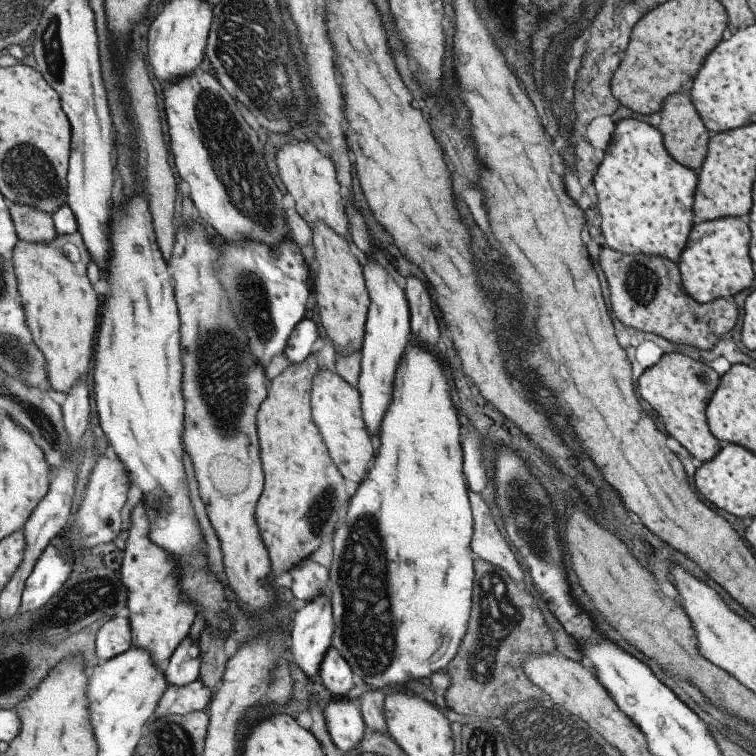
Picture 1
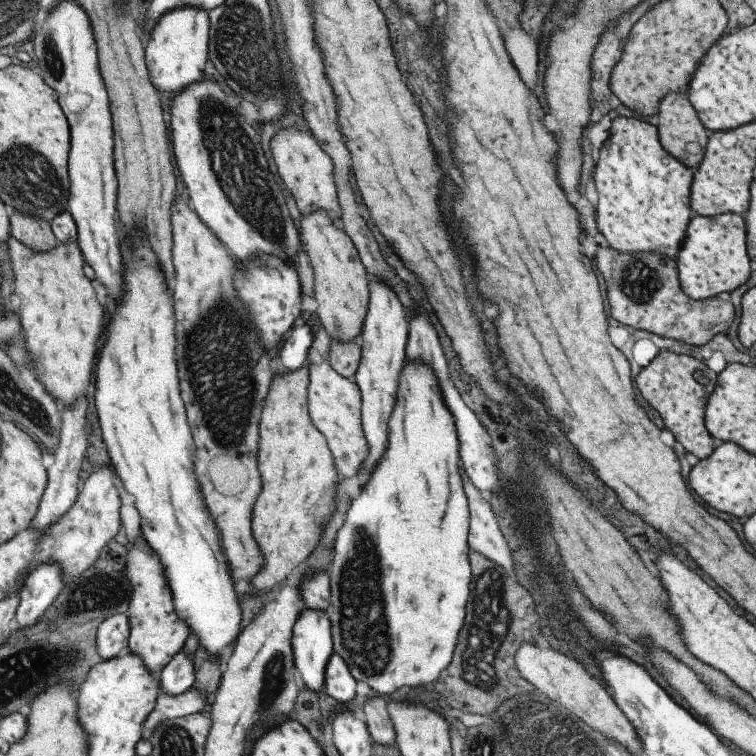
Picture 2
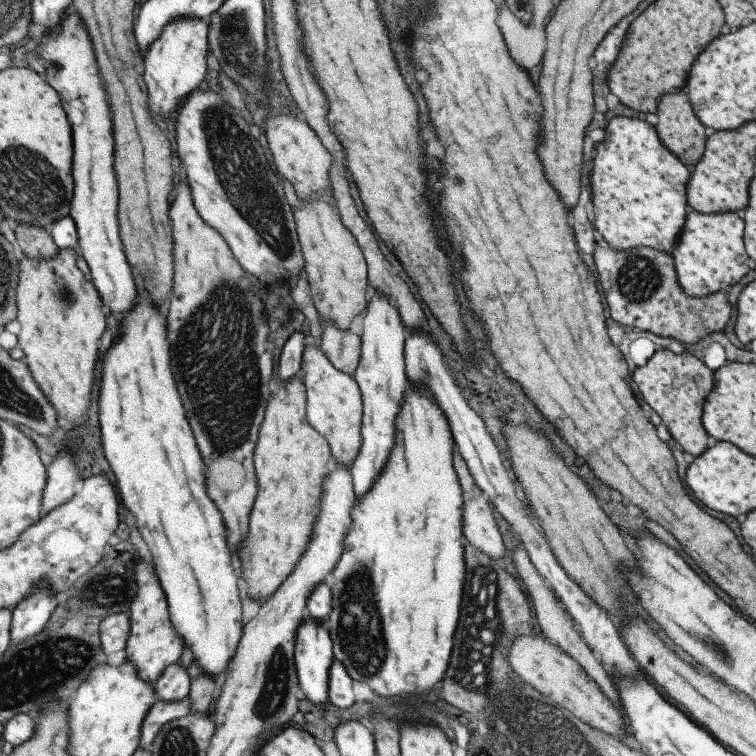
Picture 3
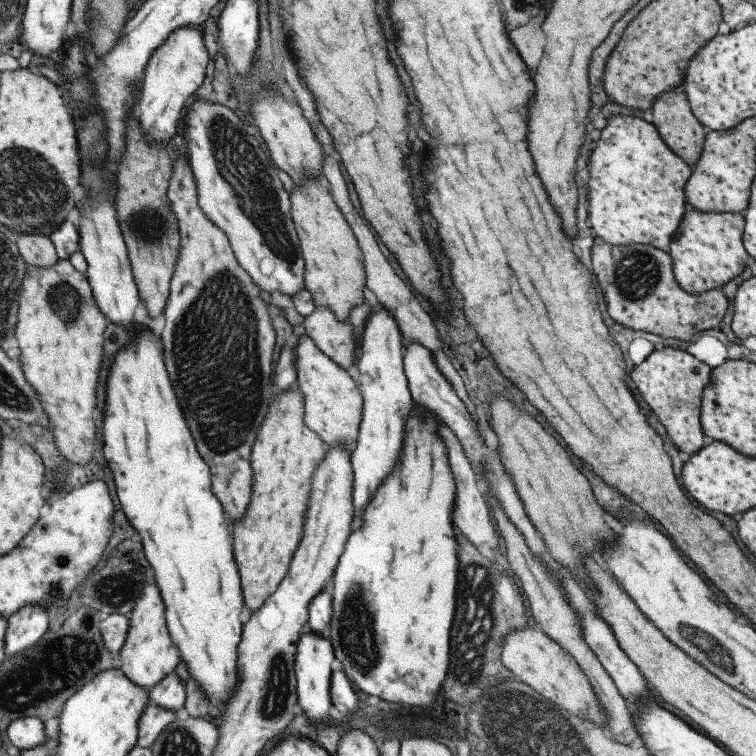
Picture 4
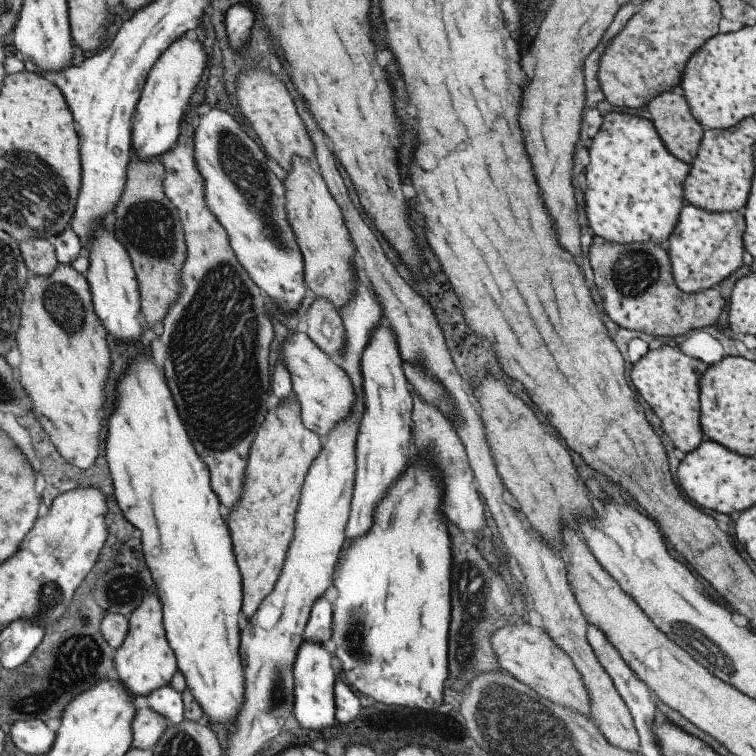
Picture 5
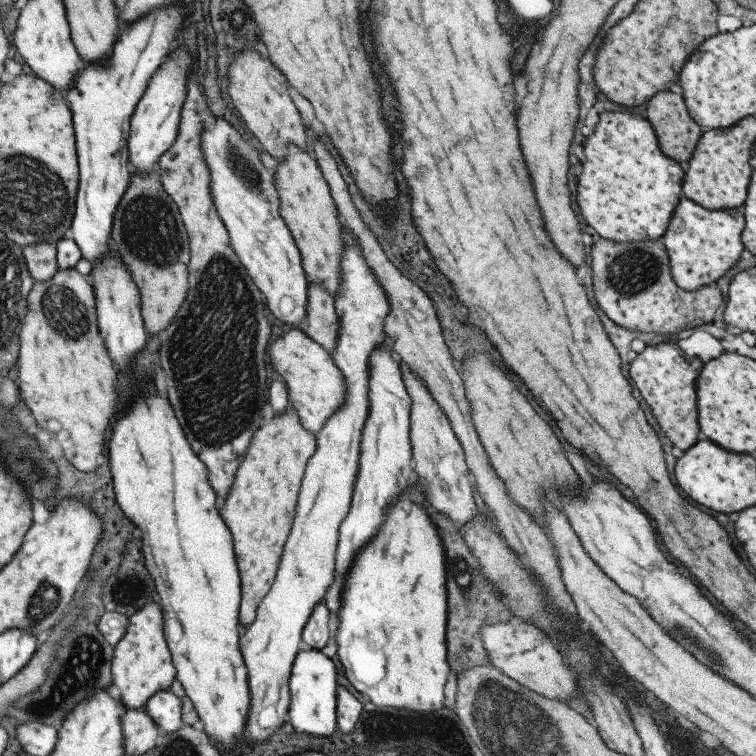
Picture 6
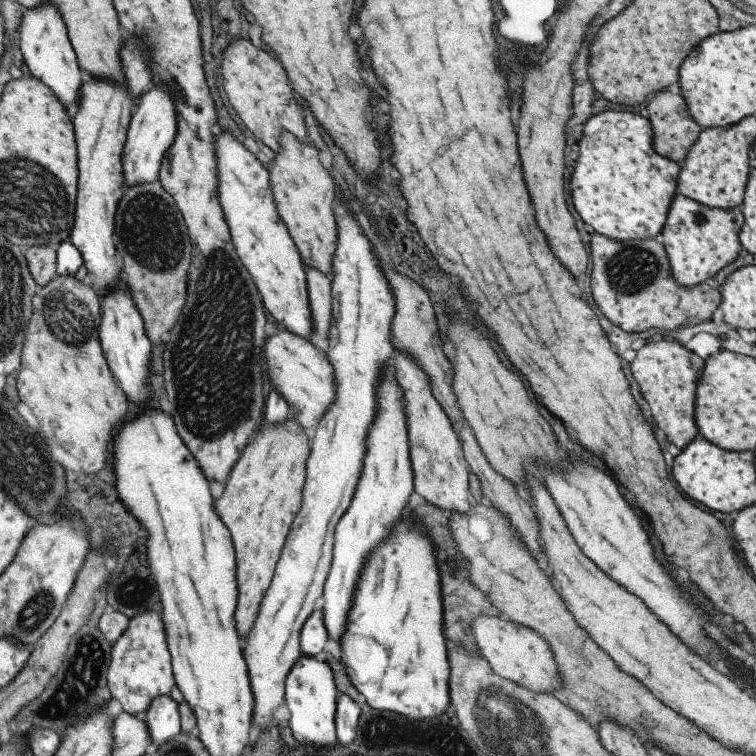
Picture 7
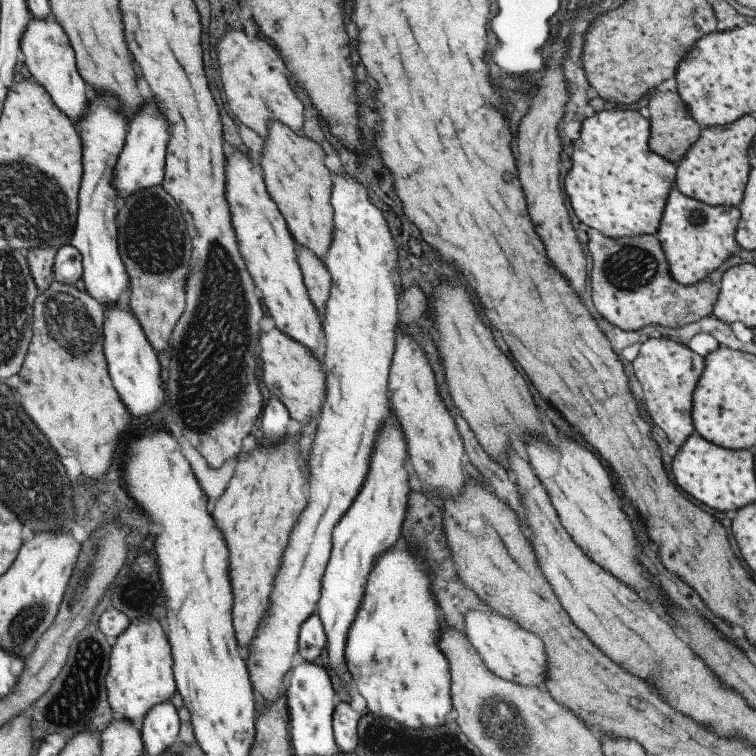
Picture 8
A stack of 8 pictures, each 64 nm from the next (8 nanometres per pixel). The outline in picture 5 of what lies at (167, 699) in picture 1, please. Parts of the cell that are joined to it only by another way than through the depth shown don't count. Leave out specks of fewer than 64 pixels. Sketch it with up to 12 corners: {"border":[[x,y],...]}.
{"border":[[151,707],[137,708],[131,747],[151,749],[168,725]]}

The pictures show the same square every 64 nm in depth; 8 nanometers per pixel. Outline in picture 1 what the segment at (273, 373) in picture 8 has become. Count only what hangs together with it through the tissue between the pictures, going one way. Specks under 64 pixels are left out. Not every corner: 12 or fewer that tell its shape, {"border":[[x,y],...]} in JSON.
{"border":[[320,368],[310,415],[339,474],[374,456],[358,390]]}

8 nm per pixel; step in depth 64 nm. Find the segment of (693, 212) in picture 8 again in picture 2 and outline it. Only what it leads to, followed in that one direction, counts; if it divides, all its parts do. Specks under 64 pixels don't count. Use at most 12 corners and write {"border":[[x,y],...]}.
{"border":[[693,215],[676,254],[696,301],[749,278],[744,217]]}

